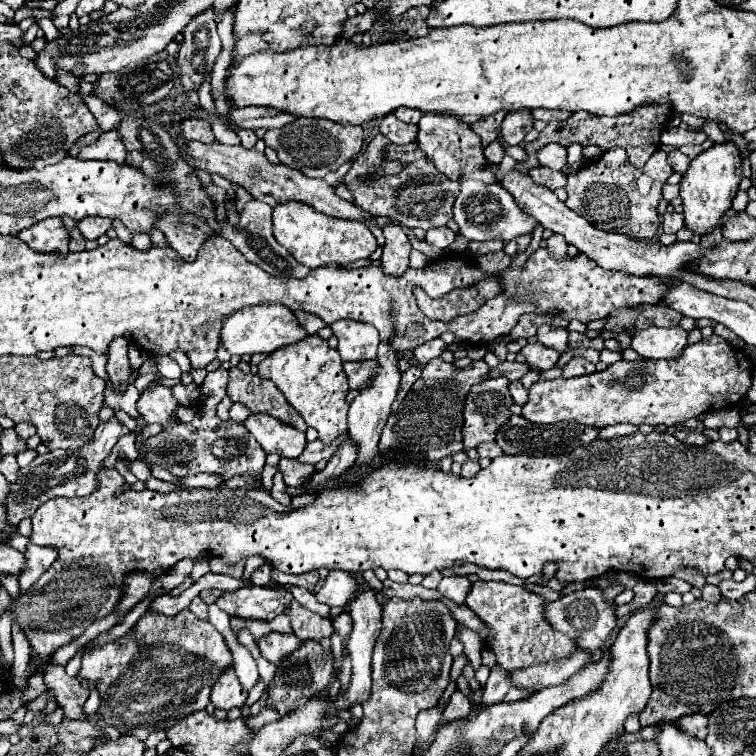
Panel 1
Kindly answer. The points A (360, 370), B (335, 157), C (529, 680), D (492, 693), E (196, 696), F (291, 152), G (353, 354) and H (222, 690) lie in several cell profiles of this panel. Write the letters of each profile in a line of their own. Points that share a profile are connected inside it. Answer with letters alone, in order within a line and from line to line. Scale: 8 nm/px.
A
B F
C
D
E
G
H

